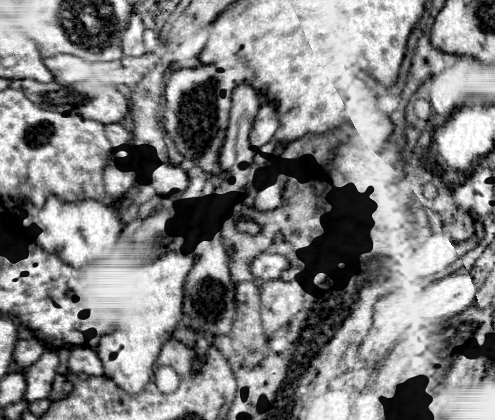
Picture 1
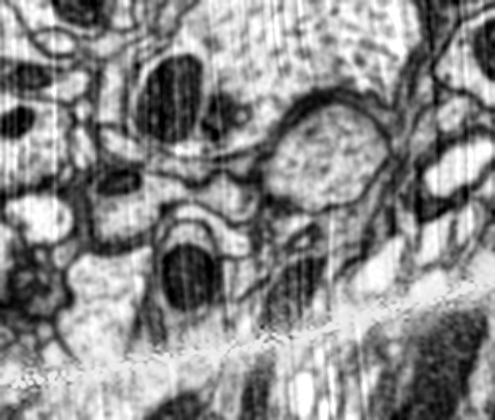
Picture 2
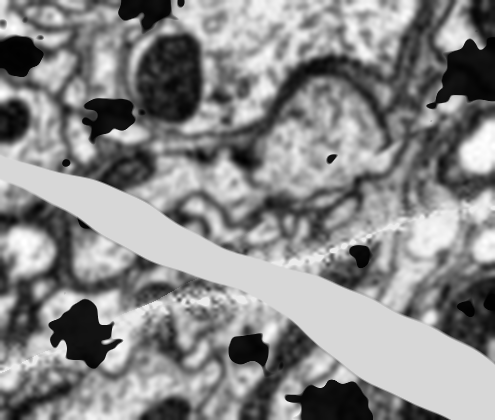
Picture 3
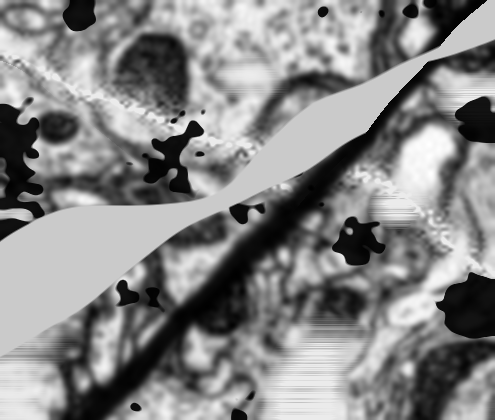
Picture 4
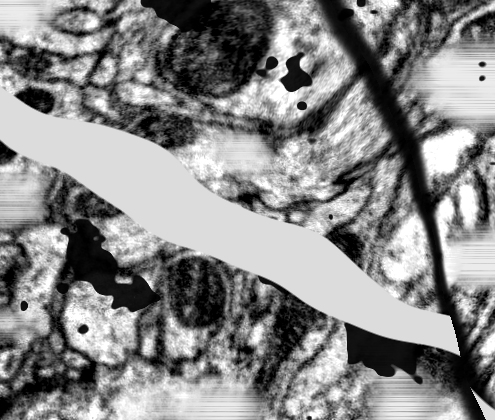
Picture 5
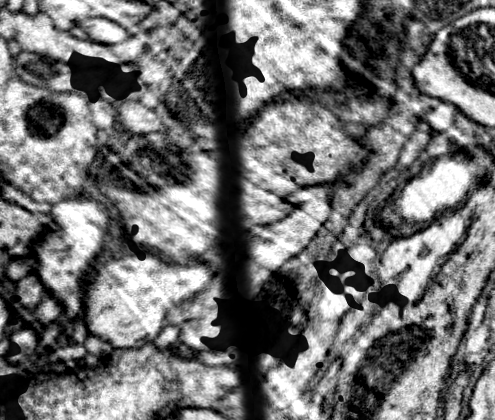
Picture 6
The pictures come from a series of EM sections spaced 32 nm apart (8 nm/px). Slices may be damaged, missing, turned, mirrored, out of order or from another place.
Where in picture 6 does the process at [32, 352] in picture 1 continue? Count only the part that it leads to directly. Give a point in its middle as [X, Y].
[29, 293]

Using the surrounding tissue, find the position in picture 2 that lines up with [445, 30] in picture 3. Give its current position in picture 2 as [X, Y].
[441, 61]

